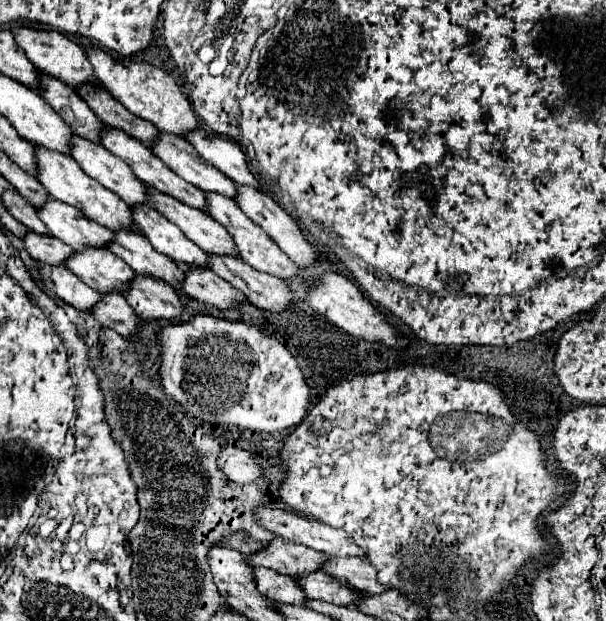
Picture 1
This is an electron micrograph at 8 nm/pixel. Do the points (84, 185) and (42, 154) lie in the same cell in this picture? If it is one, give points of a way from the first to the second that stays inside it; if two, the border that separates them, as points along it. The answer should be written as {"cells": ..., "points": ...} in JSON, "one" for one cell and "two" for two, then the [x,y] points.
{"cells":"one","points":[[67,189]]}

